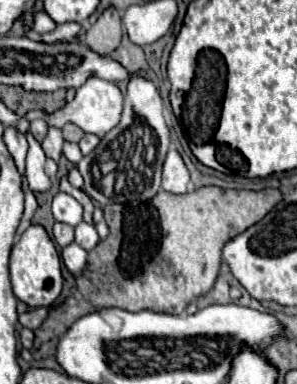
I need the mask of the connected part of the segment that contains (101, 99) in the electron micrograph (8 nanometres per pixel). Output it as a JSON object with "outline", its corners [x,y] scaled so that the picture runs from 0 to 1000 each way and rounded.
{"outline":[[[300,201],[293,216],[259,232],[253,258],[232,263],[219,279],[205,279],[205,289],[185,289],[185,294],[131,289],[125,299],[172,331],[199,331],[205,336],[219,320],[253,320],[286,346],[313,346],[327,357],[354,357],[401,320],[407,284],[414,284],[414,247],[407,247],[401,227],[387,216],[374,216],[374,211]]]}

